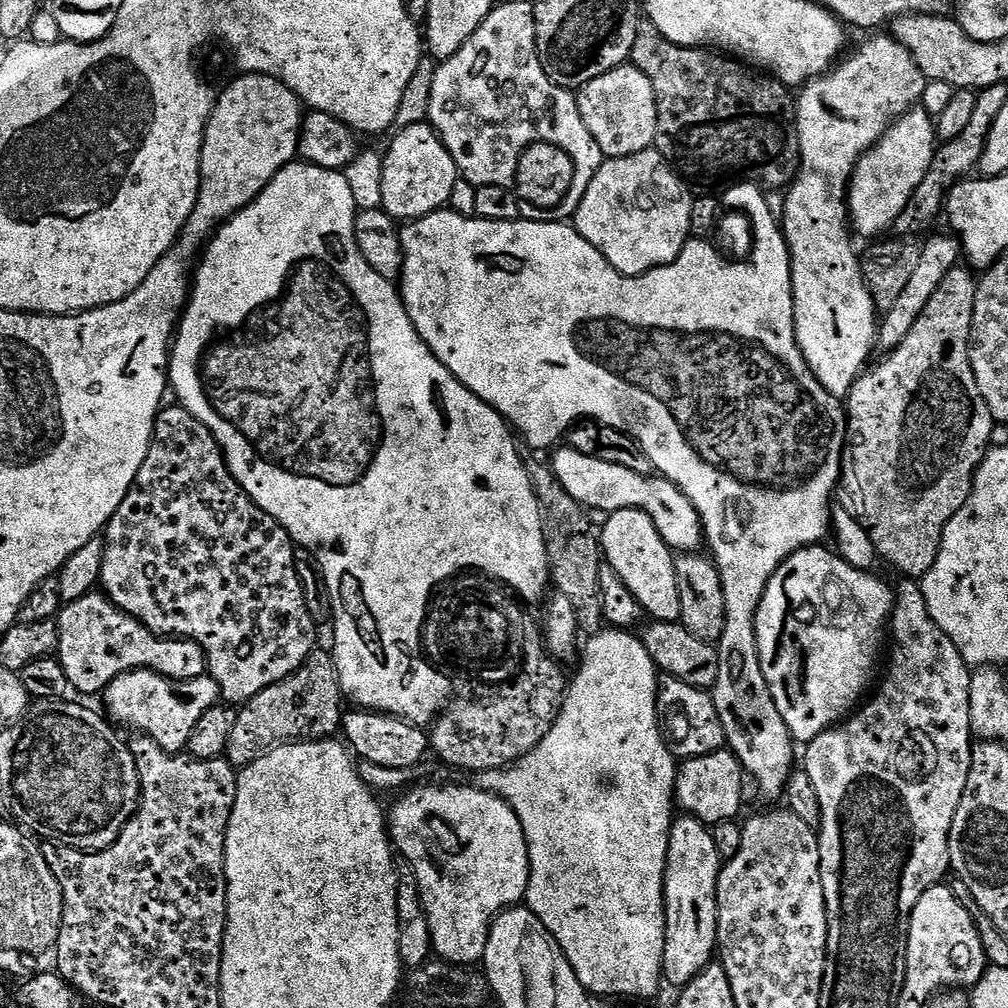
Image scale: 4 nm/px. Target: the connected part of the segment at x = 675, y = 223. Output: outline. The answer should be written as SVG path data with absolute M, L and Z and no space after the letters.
M655 150L630 154L629 156L613 156L601 163L594 174L582 202L574 217L574 227L590 246L594 246L623 276L641 276L655 268L666 266L678 258L684 245L690 239L690 210L694 199L688 193L679 172L669 164L662 153Z

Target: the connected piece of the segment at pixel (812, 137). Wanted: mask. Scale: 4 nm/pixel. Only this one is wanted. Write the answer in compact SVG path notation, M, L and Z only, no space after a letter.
M884 34L884 36L880 36L877 38L877 40L868 40L865 42L864 45L861 46L860 49L857 50L856 53L853 54L853 56L845 55L843 59L839 61L829 71L827 74L815 79L815 80L809 80L807 84L803 85L799 89L798 92L798 99L795 101L796 106L796 137L798 138L798 146L800 147L800 167L796 173L795 180L792 181L790 187L787 189L786 195L788 197L784 200L784 216L782 212L782 227L784 230L784 240L788 244L788 252L792 256L792 301L794 302L794 322L796 323L796 341L798 342L798 346L800 347L800 352L802 355L806 358L806 362L808 363L808 368L811 370L815 376L817 376L818 379L820 379L820 384L826 389L827 392L831 396L835 396L837 398L844 398L849 395L852 391L852 385L856 383L858 377L861 375L862 369L860 367L864 364L864 359L868 356L868 351L871 350L872 344L874 348L874 341L877 339L878 336L878 309L875 304L875 302L872 300L872 295L870 294L870 290L868 289L868 284L864 280L864 270L862 267L862 260L861 257L858 255L856 257L856 248L854 245L852 245L853 237L850 235L850 217L848 214L848 206L845 200L845 197L842 195L842 193L847 189L848 182L852 178L852 169L856 167L857 161L860 160L860 157L864 155L864 153L869 152L872 147L874 147L878 141L881 140L882 137L884 137L885 132L888 131L889 128L892 127L893 123L900 119L901 116L905 116L906 113L911 112L913 108L917 107L923 101L924 98L924 86L925 86L925 79L924 75L922 74L922 70L918 70L918 66L915 62L912 61L910 58L908 51L902 47L901 44L899 44L898 41L892 39L891 35Z

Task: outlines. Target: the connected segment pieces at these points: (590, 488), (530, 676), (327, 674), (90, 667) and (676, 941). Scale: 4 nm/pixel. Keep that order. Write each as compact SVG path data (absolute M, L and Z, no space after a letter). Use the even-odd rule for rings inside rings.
M567 446L560 450L552 460L552 472L557 480L555 483L577 505L585 509L597 508L603 514L611 514L623 508L636 508L652 519L669 548L685 553L701 547L700 516L690 498L686 498L686 494L682 494L676 484L671 484L659 474L643 476L634 470L626 470L626 466L614 466L614 462L602 462L593 456L583 456L578 454L578 450Z
M468 564L462 574L441 580L432 589L424 599L420 628L416 628L416 660L420 660L428 672L440 672L456 686L508 684L518 670L528 664L528 673L521 678L517 688L496 692L485 700L453 699L431 725L431 751L437 752L450 767L465 768L469 774L506 768L535 750L542 738L550 734L570 683L569 677L564 677L565 669L547 651L538 650L542 632L535 619L530 622L502 620L502 614L506 614L506 608L500 608L502 604L482 602L482 592L488 600L491 581L494 581L494 596L502 600L508 585L501 580L492 568L484 571L484 564ZM520 636L522 640L518 640L518 644L524 646L524 652L504 652L506 648L512 650Z
M313 651L308 661L297 672L262 690L262 694L250 698L248 703L237 711L226 753L226 758L233 768L248 768L258 758L282 744L323 740L335 737L341 731L346 697L340 690L333 653L320 651Z
M100 590L88 592L77 600L67 601L60 609L56 629L59 636L56 647L58 659L62 670L66 670L68 687L73 693L81 692L84 696L92 696L95 692L96 695L103 693L104 689L110 686L110 682L114 682L114 678L139 668L148 668L151 672L157 672L166 678L181 682L203 676L208 671L208 659L202 646L198 646L193 640L155 636L142 622L138 622L130 614L117 608Z
M684 814L673 819L668 835L668 865L664 871L663 979L677 986L688 984L709 964L717 951L716 880L722 861L714 846L712 828Z

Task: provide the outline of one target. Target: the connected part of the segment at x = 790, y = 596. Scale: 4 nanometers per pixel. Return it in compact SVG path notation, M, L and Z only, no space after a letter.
M813 546L786 557L770 578L756 608L756 641L762 674L770 686L774 706L778 706L782 722L786 722L796 742L812 740L841 723L865 699L864 691L871 689L877 679L880 643L883 640L885 643L892 614L893 589L872 576L876 574L851 568L843 556L832 552L827 552L824 546Z

